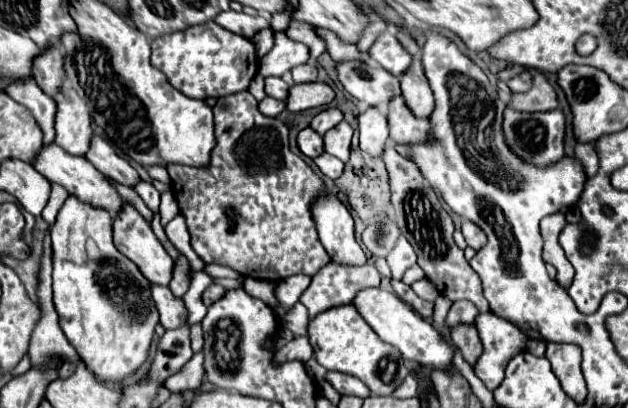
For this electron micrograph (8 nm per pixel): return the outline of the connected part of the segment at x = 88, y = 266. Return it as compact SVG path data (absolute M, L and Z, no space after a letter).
M69 196L61 206L57 220L51 228L53 240L53 302L59 314L61 330L67 340L73 344L81 360L87 364L91 372L101 376L103 380L123 382L129 378L147 358L149 344L159 324L159 312L151 300L149 280L139 272L139 268L127 260L111 240L113 220L101 208L91 208L91 204L83 204Z

